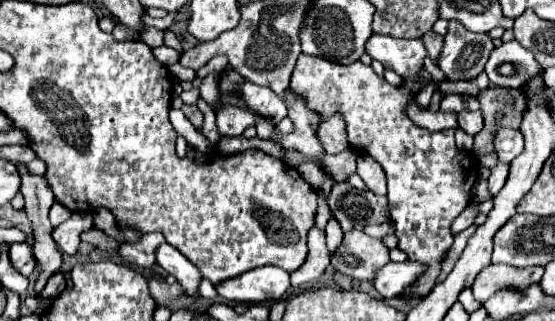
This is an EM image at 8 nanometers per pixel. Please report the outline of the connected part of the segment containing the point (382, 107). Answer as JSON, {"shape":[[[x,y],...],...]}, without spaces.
{"shape":[[[301,54],[297,64],[295,64],[295,70],[291,74],[291,84],[289,84],[289,88],[293,92],[301,94],[309,102],[311,110],[315,110],[323,116],[323,120],[335,112],[341,112],[345,116],[345,122],[347,122],[349,144],[355,150],[373,156],[383,166],[383,170],[387,174],[389,212],[391,212],[391,220],[395,226],[395,236],[399,238],[399,248],[409,254],[409,260],[419,260],[419,262],[429,264],[429,270],[411,288],[407,288],[403,292],[405,296],[409,296],[409,294],[425,296],[433,290],[435,280],[441,272],[441,258],[445,256],[445,252],[453,244],[453,236],[451,236],[449,228],[451,228],[453,220],[469,204],[471,188],[475,182],[475,156],[471,156],[469,152],[459,152],[455,148],[455,130],[453,128],[441,130],[441,132],[427,132],[425,128],[415,126],[403,112],[403,108],[411,100],[415,100],[415,94],[429,80],[431,80],[431,76],[427,72],[421,72],[417,78],[407,78],[407,80],[403,80],[403,84],[399,88],[395,88],[389,82],[381,80],[373,72],[373,68],[365,66],[363,62],[341,66],[341,64],[329,62],[325,58]]]}

